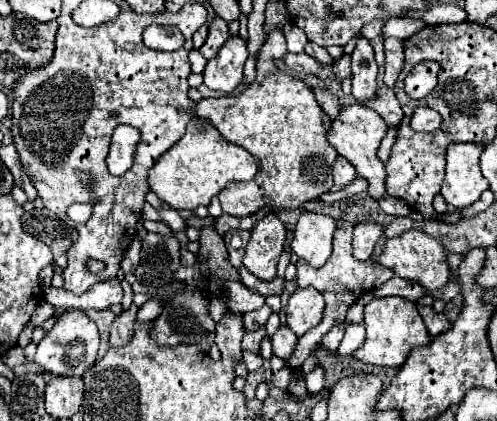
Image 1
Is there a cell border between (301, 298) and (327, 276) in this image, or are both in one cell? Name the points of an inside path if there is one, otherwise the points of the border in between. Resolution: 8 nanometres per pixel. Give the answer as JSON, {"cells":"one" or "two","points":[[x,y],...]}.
{"cells":"two","points":[[298,288],[313,287],[325,299],[322,322],[299,338]]}

